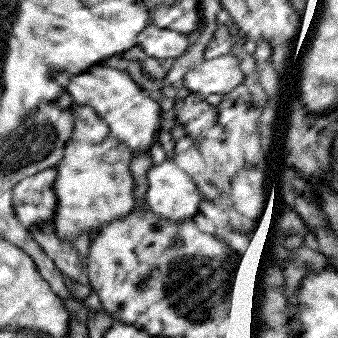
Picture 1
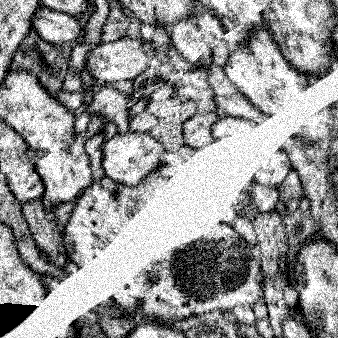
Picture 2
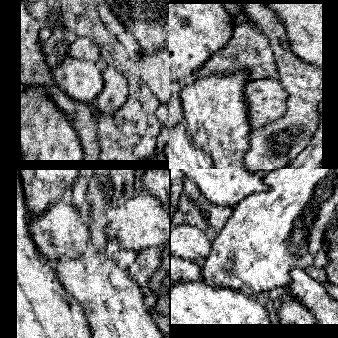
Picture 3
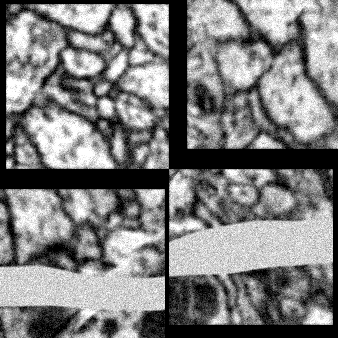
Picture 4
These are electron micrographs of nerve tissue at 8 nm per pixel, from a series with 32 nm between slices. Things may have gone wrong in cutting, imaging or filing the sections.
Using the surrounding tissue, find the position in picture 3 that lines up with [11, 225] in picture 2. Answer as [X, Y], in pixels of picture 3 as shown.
[292, 54]

